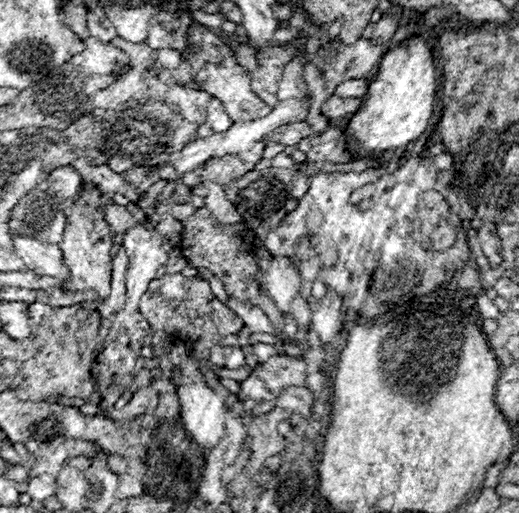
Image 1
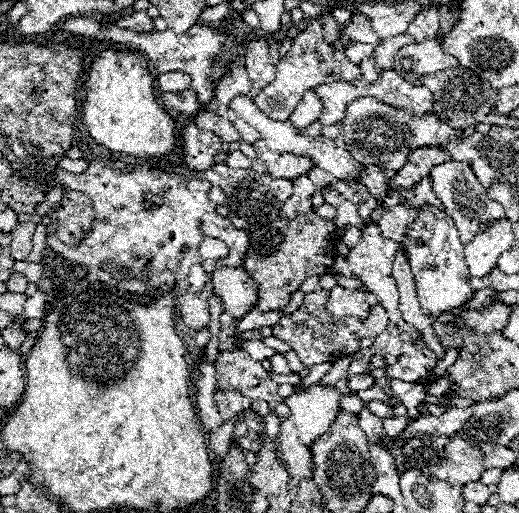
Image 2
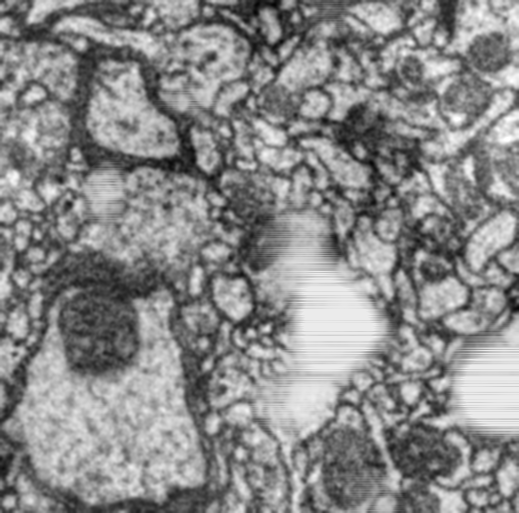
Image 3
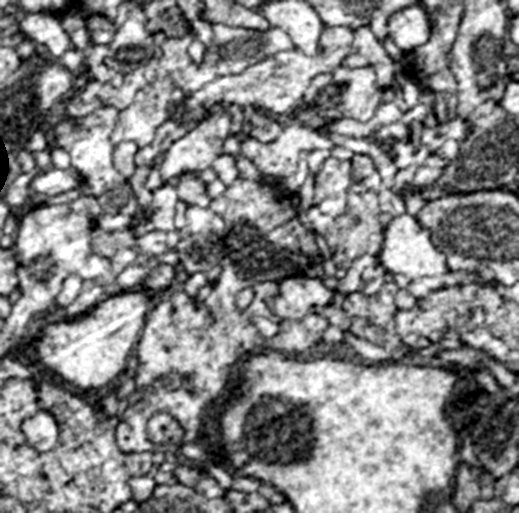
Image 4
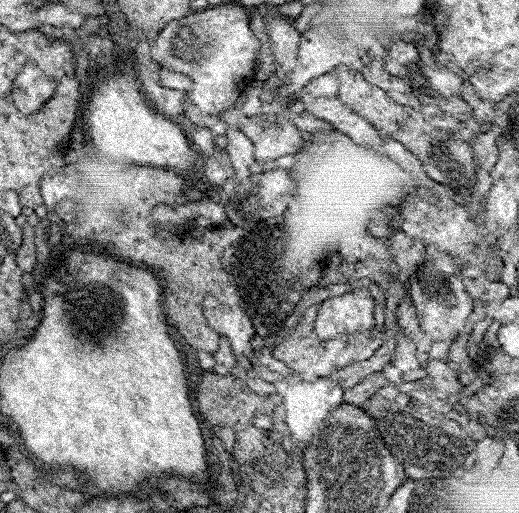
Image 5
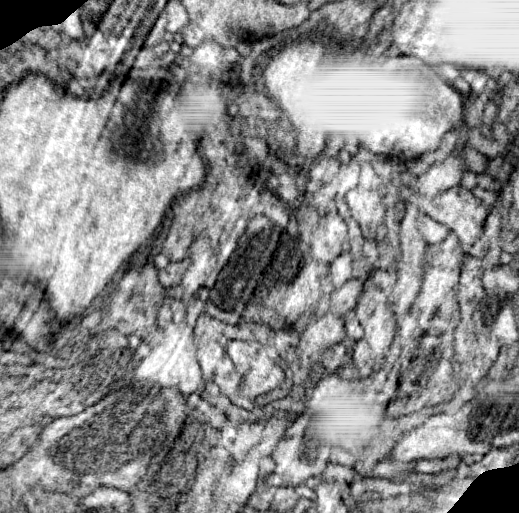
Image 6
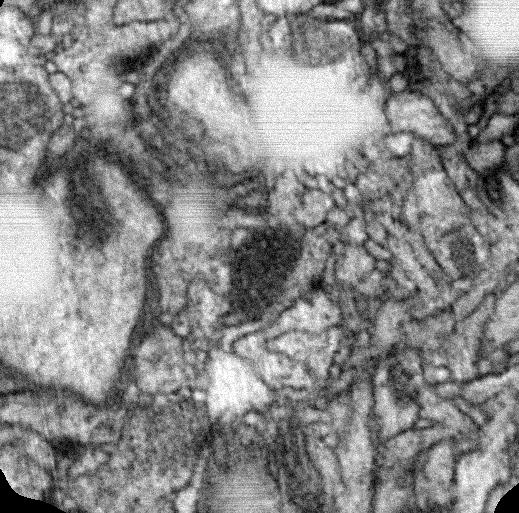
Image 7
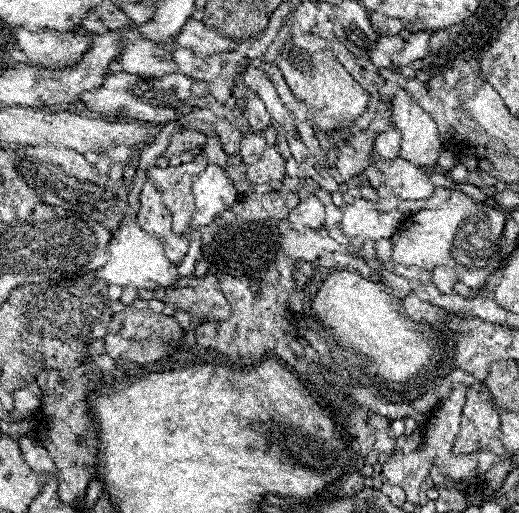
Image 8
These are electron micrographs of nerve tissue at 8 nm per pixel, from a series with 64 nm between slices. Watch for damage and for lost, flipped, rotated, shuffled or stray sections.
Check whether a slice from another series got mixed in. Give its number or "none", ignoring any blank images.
none

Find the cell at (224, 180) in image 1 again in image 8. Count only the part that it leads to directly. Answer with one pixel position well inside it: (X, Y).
(360, 218)

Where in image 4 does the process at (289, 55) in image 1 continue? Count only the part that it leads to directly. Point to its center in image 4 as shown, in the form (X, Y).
(86, 203)

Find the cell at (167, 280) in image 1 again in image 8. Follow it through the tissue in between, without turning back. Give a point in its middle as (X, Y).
(173, 184)

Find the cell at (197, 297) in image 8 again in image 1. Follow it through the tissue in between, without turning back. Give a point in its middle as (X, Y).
(278, 279)

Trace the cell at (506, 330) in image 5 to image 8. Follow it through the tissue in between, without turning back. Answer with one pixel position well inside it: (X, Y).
(44, 47)

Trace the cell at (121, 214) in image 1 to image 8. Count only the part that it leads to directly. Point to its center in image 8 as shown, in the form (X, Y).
(253, 148)

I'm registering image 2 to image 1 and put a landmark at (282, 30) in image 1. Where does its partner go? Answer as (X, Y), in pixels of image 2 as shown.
(248, 10)

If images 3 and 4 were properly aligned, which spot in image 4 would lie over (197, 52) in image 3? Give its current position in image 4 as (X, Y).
(46, 259)

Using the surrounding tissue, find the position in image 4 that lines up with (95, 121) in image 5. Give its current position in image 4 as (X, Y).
(85, 377)

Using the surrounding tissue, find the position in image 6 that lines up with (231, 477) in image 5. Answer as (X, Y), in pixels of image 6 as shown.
(67, 348)

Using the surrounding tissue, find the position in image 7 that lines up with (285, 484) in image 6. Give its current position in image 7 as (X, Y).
(401, 429)

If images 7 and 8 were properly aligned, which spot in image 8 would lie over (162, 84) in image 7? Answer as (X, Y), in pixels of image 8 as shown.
(406, 388)

